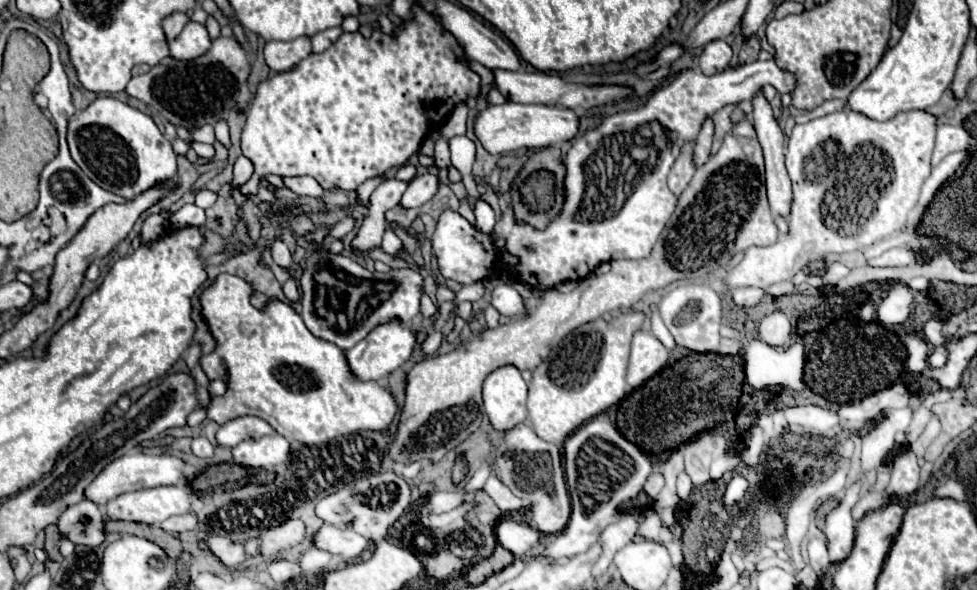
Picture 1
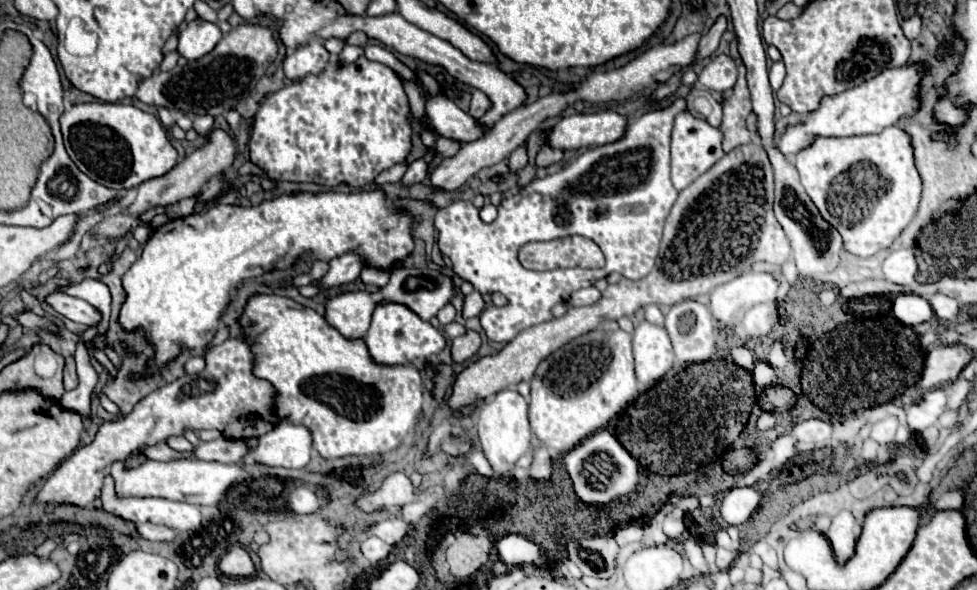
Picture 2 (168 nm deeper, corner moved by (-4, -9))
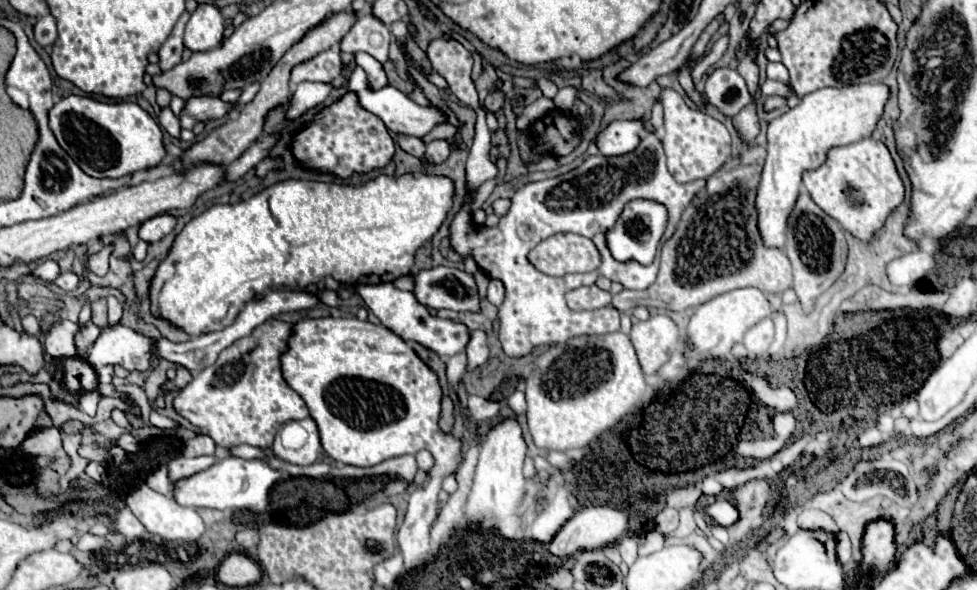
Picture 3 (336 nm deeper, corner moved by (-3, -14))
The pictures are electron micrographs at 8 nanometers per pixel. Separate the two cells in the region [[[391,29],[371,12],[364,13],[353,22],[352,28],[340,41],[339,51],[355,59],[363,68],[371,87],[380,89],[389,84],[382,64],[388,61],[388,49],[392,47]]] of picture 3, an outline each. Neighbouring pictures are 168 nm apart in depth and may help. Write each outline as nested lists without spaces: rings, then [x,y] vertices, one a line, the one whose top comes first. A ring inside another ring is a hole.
[[[371,12],[364,13],[353,22],[352,28],[340,41],[339,51],[342,55],[353,56],[355,52],[364,52],[376,58],[377,62],[385,64],[388,61],[388,49],[392,47],[391,29]]]
[[[362,51],[355,52],[351,57],[355,59],[357,66],[360,66],[363,68],[364,72],[366,72],[369,83],[371,83],[371,87],[380,89],[380,87],[384,87],[389,84],[386,79],[386,73],[384,72],[383,66],[381,62],[376,61],[376,58],[373,58],[370,54]]]

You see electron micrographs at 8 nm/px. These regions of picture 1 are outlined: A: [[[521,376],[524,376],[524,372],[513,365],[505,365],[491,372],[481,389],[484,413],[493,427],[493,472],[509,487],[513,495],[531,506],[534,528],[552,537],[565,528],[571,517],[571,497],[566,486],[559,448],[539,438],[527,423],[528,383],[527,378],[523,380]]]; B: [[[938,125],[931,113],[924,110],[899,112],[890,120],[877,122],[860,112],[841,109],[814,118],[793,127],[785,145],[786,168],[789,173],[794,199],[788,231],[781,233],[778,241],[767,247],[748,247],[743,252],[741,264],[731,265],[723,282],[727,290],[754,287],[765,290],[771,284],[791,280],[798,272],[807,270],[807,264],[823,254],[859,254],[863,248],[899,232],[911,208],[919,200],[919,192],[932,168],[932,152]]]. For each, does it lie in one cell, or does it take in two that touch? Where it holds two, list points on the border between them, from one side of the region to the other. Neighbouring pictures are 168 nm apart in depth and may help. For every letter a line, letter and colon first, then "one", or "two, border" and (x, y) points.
A: two, border (526, 422), (521, 422), (506, 431), (493, 432)
B: one

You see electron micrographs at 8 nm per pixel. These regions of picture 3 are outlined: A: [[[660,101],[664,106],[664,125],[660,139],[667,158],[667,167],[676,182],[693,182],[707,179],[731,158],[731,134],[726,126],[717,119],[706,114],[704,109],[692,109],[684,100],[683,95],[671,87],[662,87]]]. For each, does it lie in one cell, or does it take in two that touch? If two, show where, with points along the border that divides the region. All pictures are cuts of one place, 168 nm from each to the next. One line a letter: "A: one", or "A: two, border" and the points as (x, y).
A: one

